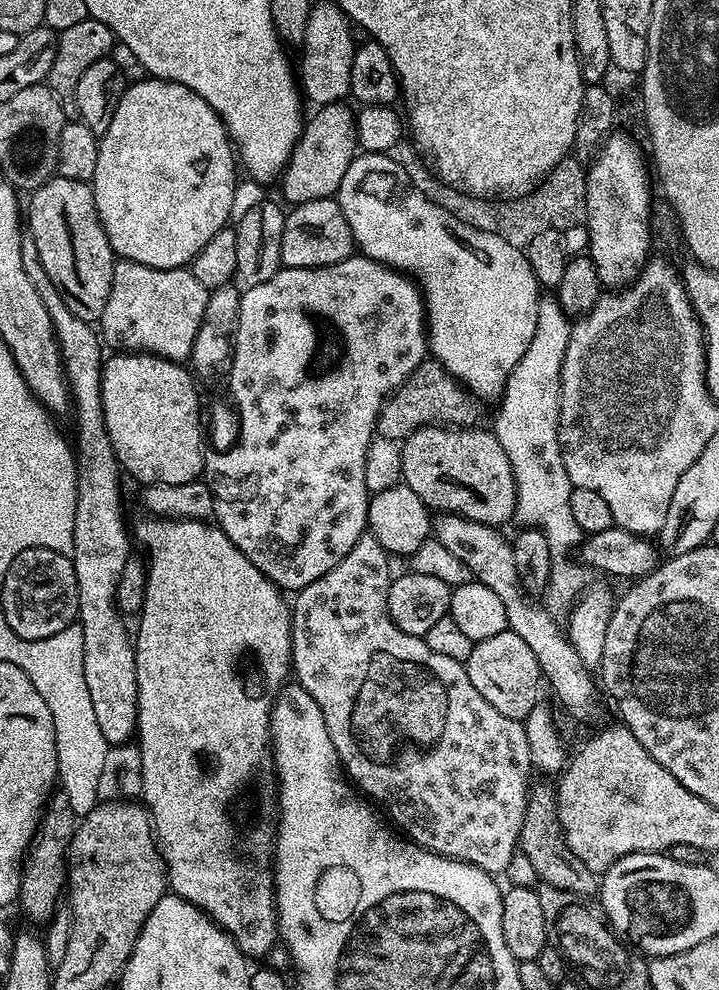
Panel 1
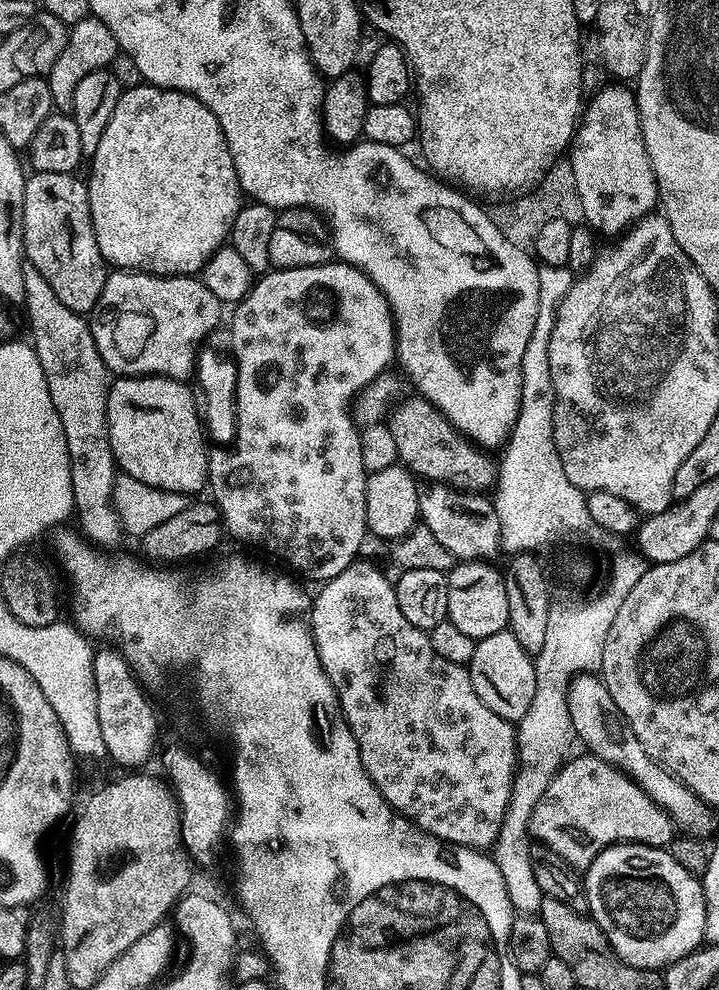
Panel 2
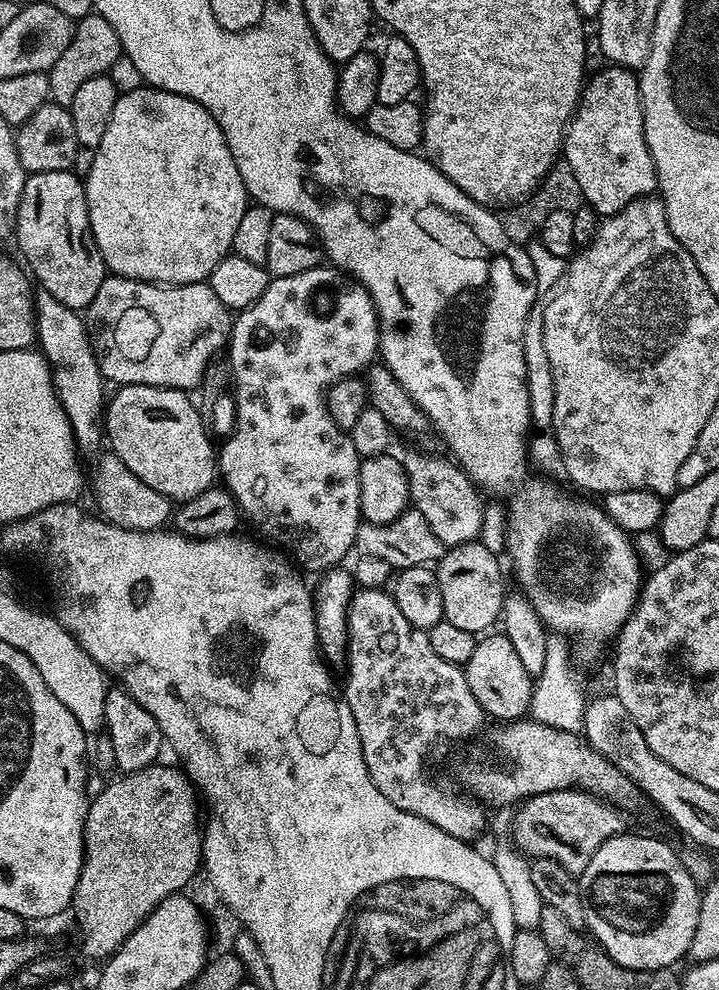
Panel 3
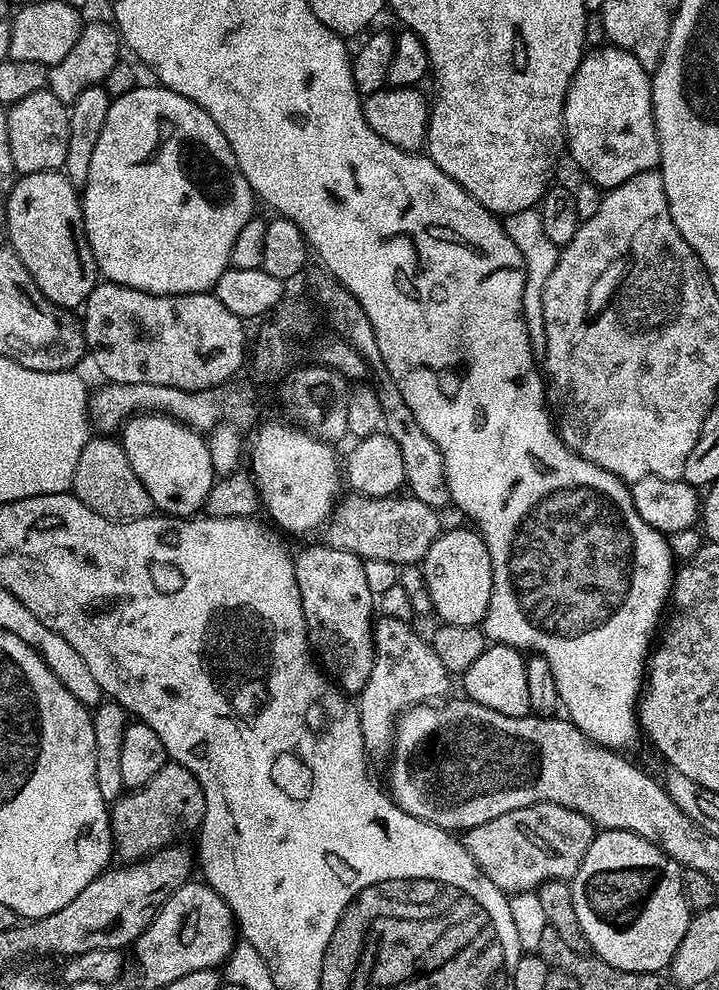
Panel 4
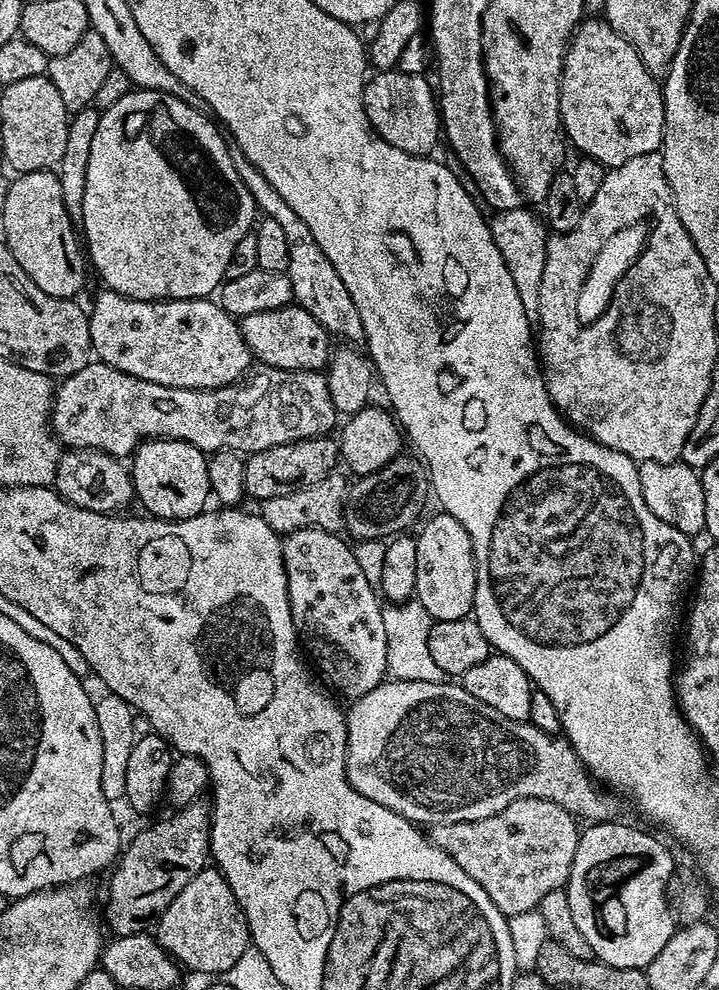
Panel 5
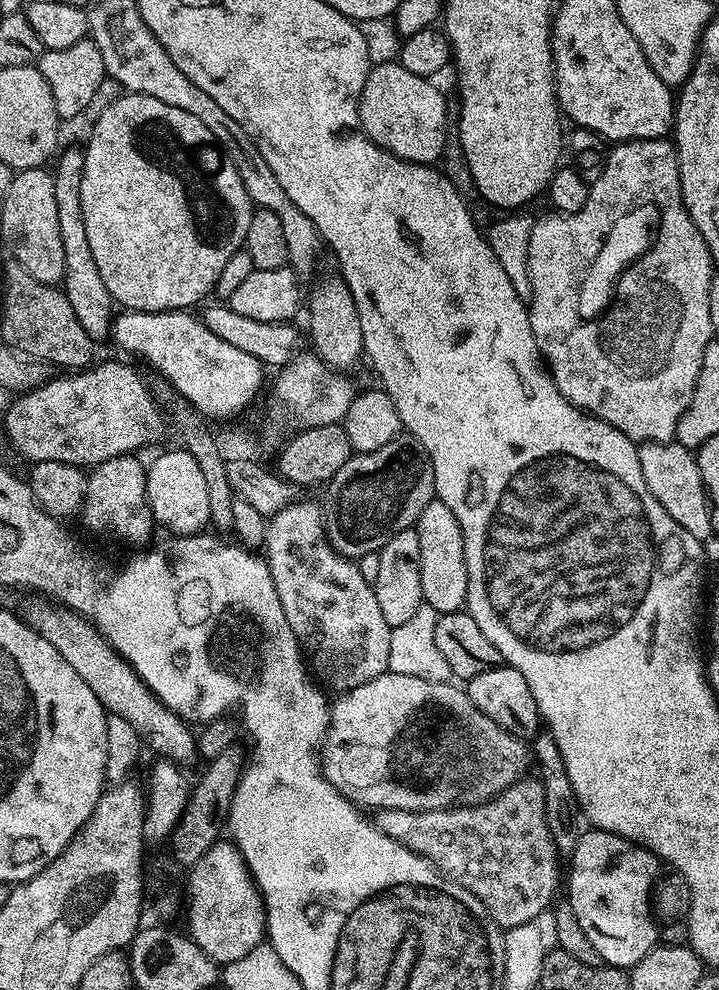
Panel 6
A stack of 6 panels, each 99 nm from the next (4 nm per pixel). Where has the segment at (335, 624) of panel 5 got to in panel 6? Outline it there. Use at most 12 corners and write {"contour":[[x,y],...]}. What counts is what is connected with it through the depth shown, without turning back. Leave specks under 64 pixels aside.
{"contour":[[317,501],[267,517],[262,552],[321,685],[389,671],[393,627]]}

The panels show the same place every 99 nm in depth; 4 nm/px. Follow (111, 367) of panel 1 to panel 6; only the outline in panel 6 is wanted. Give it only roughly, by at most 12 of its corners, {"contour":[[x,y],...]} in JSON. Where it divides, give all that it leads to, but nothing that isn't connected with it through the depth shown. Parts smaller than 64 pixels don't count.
{"contour":[[186,450],[147,465],[146,494],[172,536],[209,527],[202,466]]}

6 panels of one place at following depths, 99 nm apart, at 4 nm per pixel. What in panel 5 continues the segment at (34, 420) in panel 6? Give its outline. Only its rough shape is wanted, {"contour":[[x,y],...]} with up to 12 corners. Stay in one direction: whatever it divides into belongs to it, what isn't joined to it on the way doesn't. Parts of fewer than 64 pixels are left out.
{"contour":[[90,362],[59,381],[65,449],[251,454],[328,436],[323,371],[175,388]]}

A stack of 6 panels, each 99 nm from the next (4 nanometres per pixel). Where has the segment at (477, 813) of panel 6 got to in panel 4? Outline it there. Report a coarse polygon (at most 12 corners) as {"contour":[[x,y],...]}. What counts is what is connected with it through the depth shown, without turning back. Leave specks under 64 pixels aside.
{"contour":[[561,804],[510,810],[462,843],[506,894],[571,881],[592,820]]}

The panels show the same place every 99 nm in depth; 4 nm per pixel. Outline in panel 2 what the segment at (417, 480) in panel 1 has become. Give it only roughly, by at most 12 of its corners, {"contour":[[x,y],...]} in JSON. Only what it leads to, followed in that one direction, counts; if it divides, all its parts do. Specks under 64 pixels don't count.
{"contour":[[430,401],[387,421],[399,463],[459,492],[495,489],[497,461]]}

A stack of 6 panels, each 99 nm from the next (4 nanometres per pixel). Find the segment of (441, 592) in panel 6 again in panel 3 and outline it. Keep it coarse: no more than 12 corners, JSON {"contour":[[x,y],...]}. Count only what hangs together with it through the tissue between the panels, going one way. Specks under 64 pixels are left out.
{"contour":[[449,547],[435,565],[444,619],[489,631],[504,611],[501,557]]}

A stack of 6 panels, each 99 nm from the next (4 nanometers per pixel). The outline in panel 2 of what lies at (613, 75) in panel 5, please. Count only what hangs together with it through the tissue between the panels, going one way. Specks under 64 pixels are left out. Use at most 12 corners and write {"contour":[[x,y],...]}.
{"contour":[[599,89],[577,127],[587,227],[619,237],[658,204],[636,93]]}

